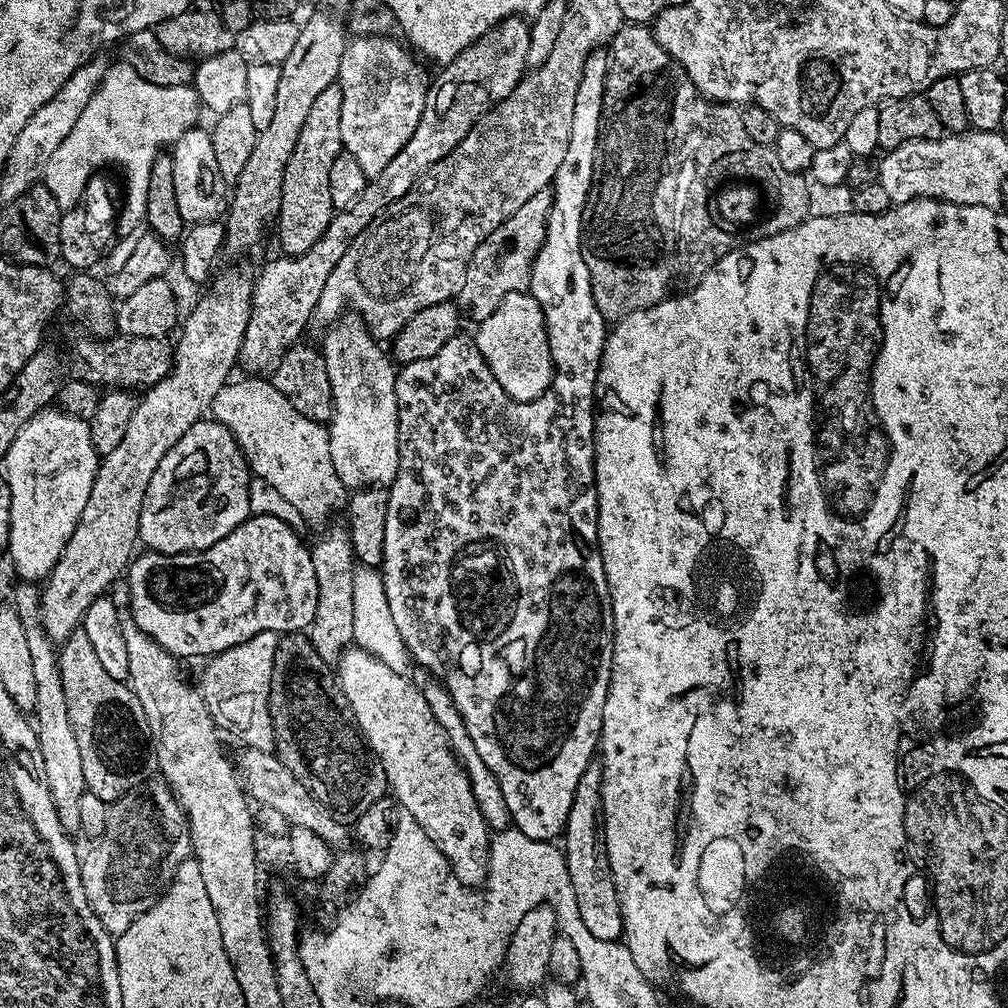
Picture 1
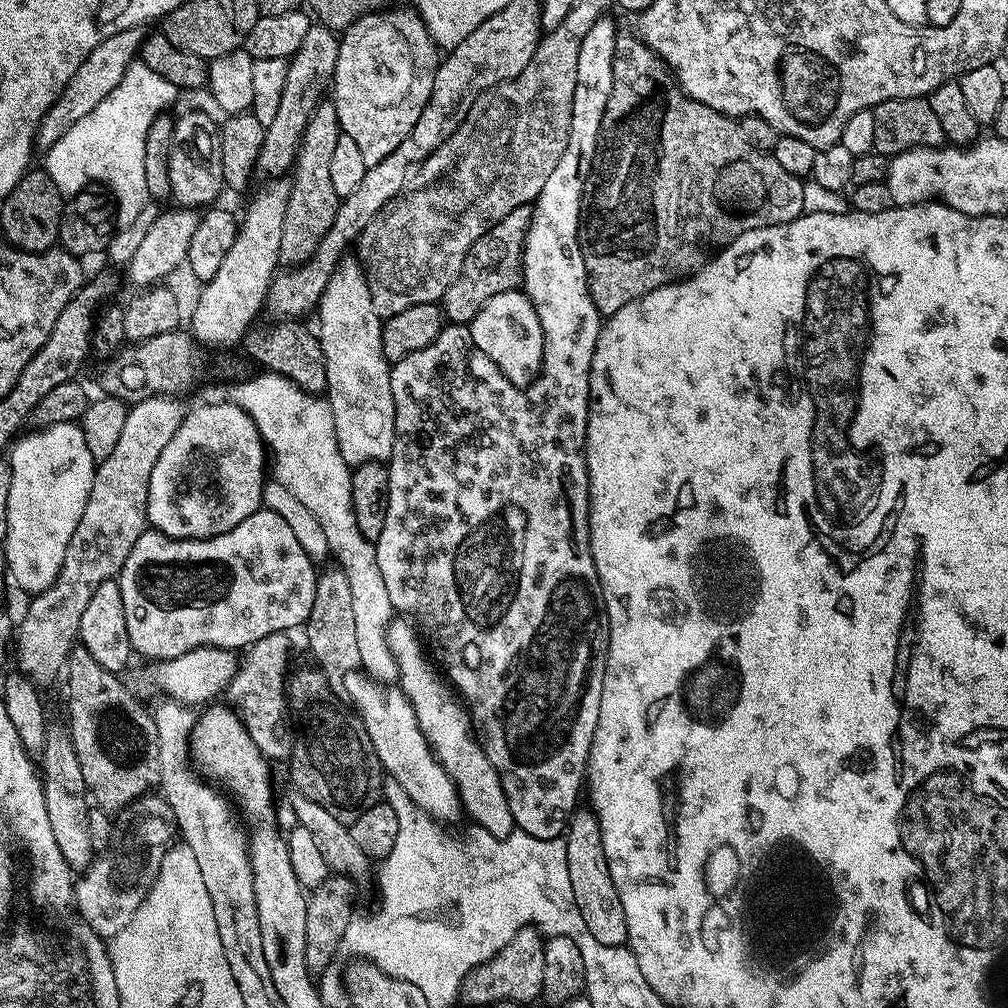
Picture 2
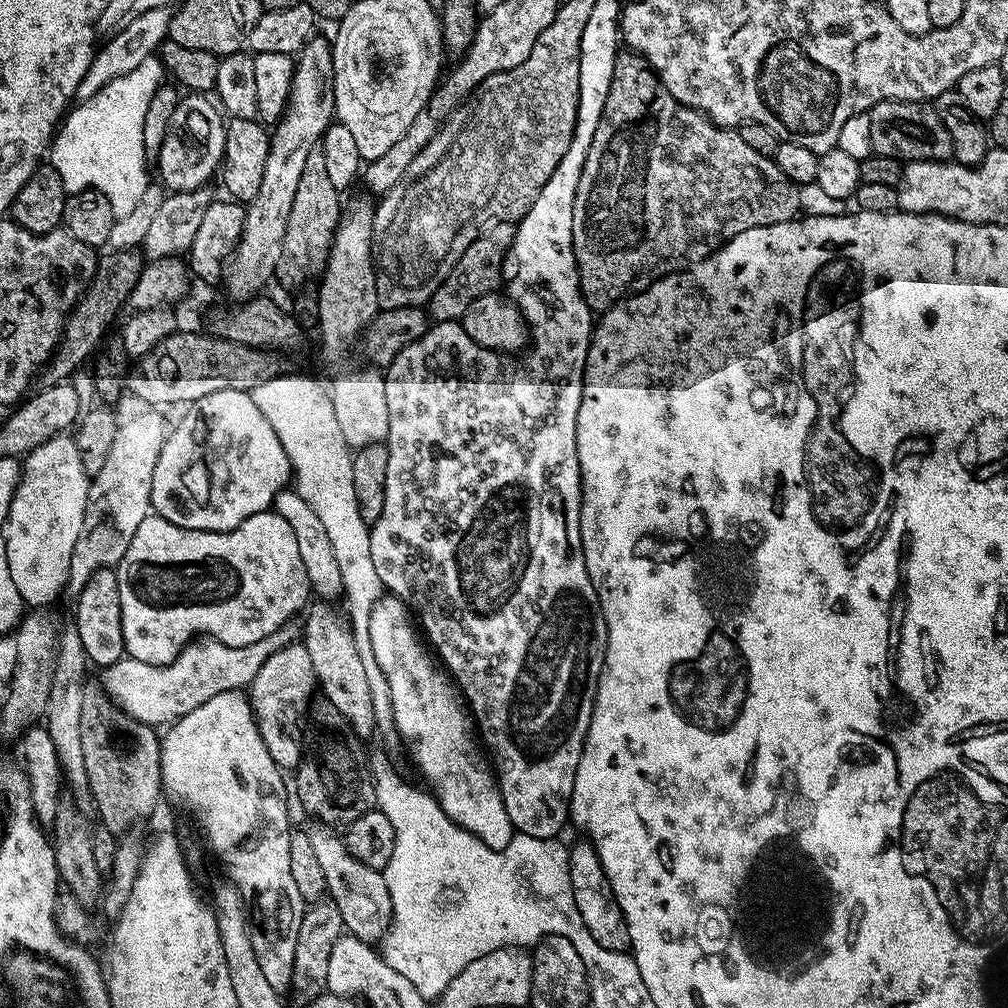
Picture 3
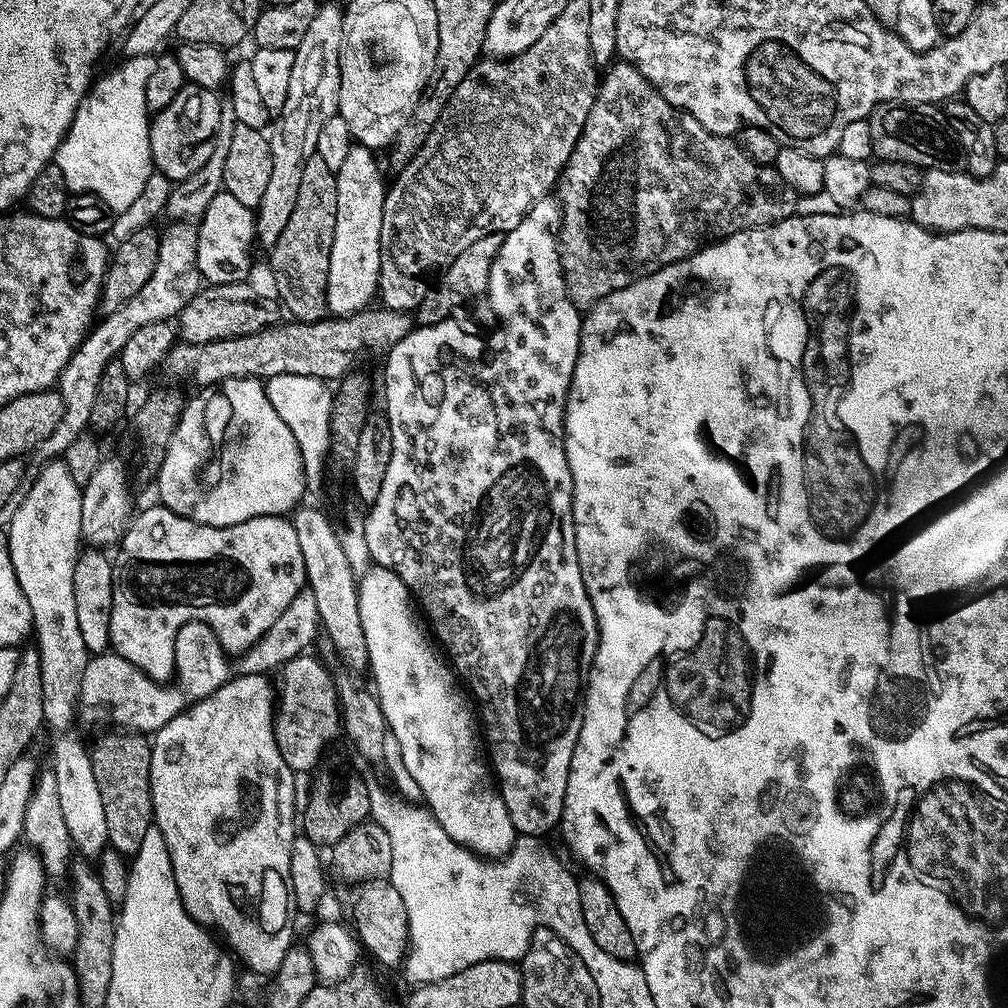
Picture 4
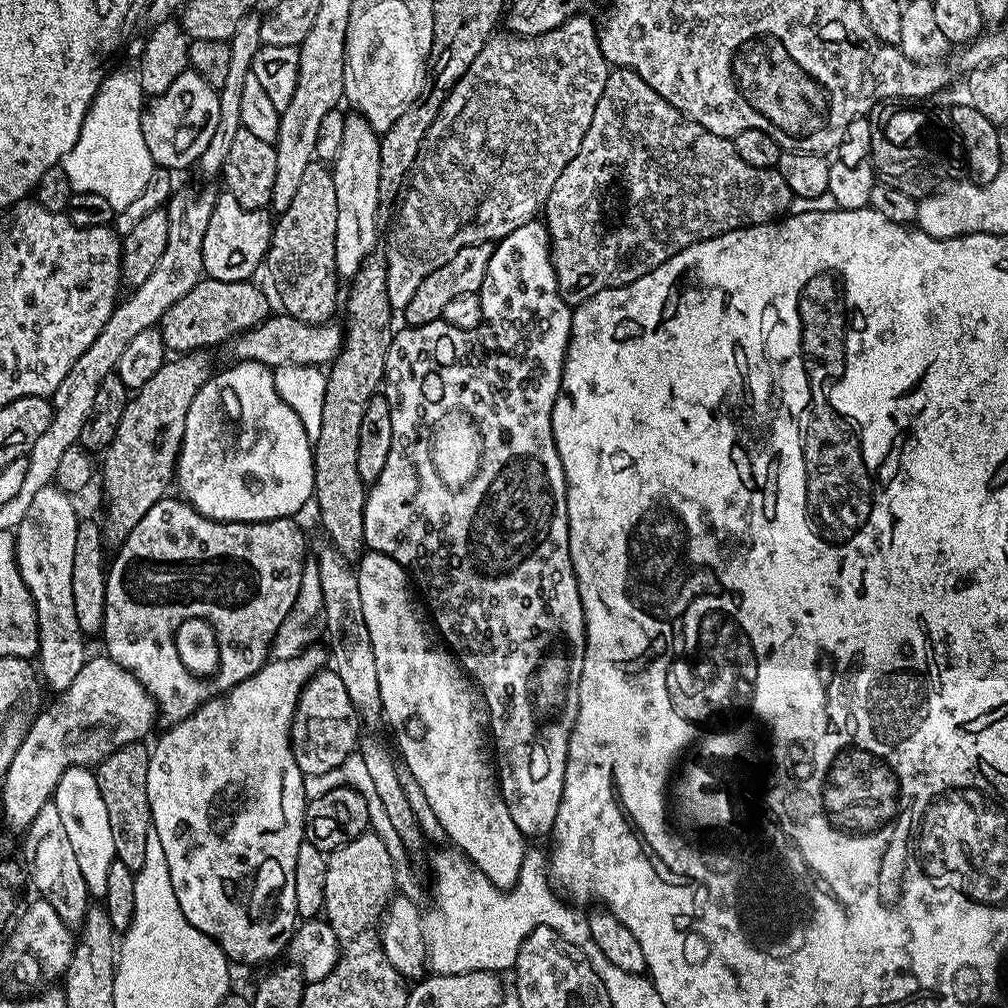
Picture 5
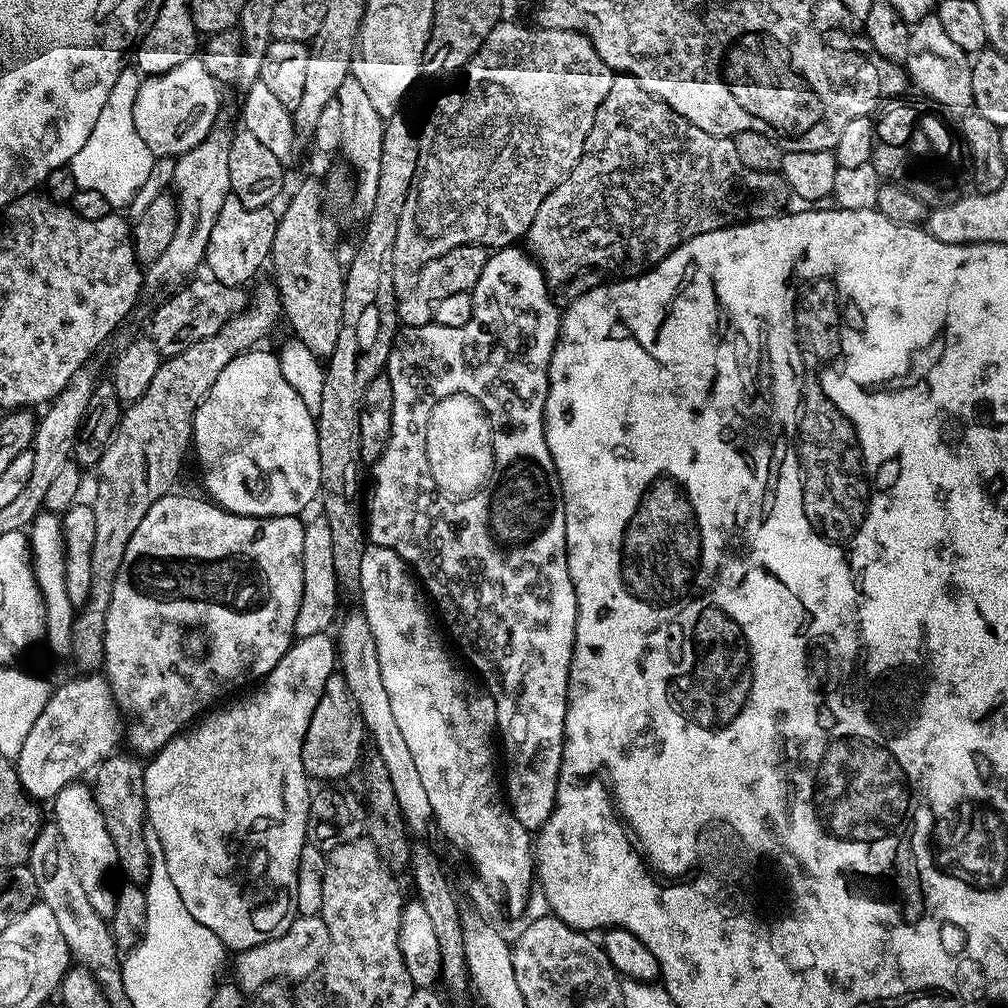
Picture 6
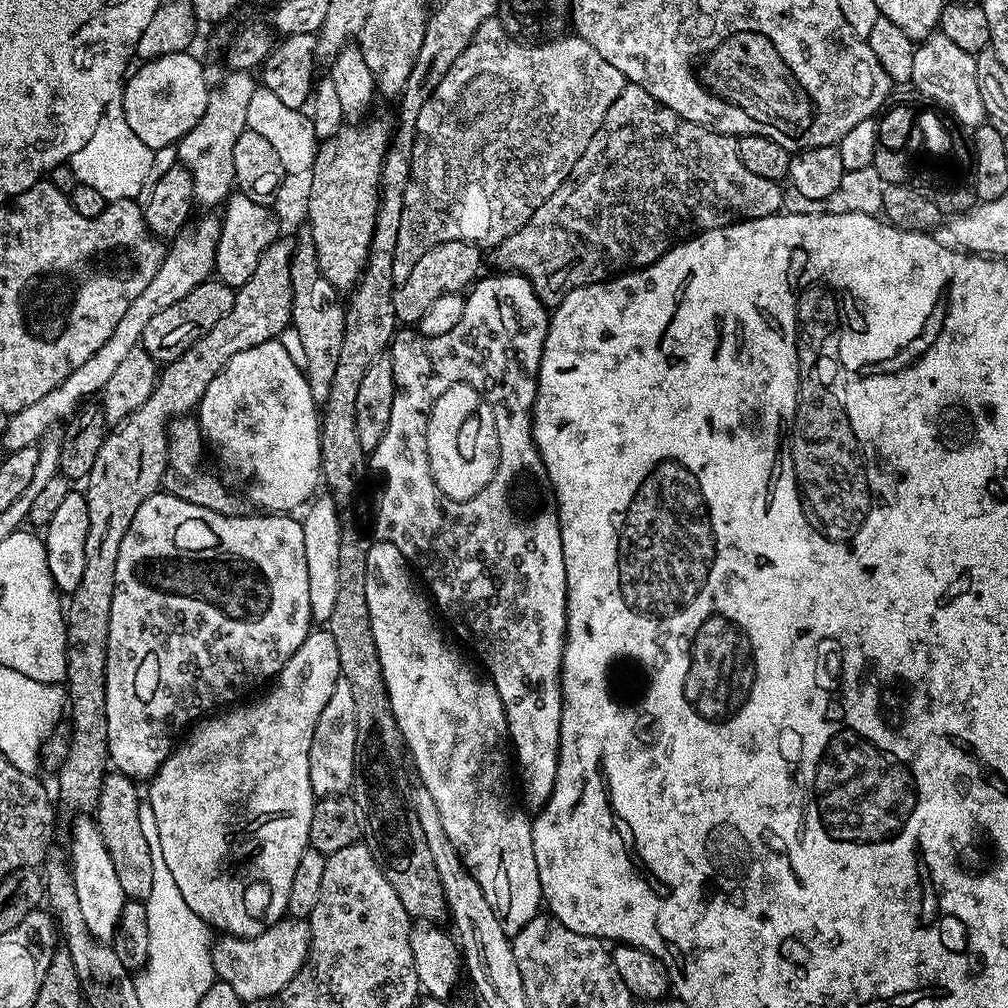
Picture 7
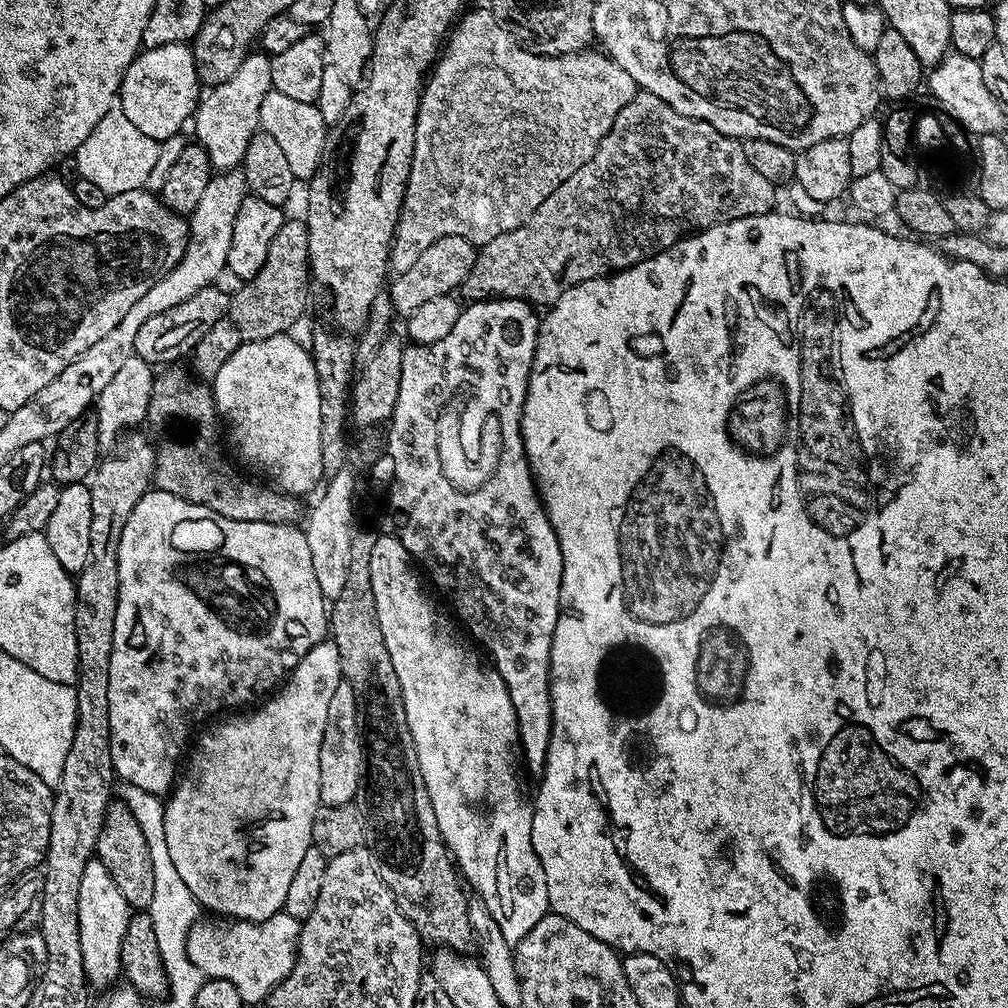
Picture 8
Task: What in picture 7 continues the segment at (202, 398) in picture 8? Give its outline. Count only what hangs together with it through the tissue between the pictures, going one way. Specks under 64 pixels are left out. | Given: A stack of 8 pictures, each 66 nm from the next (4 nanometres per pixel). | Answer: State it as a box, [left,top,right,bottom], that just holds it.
[163,415,241,516]

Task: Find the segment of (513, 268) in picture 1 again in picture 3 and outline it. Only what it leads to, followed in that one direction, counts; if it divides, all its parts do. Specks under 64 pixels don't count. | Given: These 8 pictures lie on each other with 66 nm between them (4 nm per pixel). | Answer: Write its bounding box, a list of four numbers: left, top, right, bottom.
[426,223,516,321]

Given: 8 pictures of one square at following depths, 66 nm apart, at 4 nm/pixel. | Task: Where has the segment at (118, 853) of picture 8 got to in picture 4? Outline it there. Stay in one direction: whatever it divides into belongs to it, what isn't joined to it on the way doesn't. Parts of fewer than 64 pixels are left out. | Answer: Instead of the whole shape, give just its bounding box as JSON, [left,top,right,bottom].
[90,730,154,858]

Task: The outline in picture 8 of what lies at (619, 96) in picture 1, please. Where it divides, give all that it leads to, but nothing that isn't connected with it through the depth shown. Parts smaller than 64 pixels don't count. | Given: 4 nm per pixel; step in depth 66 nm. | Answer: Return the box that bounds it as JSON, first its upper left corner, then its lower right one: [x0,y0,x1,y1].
[458,90,778,306]

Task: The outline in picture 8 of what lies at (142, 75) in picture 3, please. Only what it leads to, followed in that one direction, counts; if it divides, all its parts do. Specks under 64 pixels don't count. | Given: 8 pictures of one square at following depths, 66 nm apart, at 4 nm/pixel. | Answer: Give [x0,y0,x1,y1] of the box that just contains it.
[74,106,160,196]

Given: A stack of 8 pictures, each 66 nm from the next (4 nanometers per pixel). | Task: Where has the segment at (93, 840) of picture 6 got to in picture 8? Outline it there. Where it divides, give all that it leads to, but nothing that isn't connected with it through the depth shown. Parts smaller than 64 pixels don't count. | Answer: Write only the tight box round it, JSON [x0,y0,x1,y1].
[78,858,130,985]

